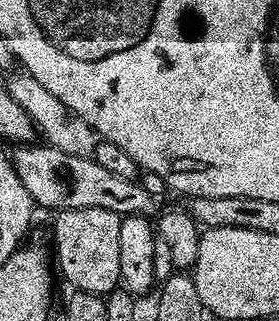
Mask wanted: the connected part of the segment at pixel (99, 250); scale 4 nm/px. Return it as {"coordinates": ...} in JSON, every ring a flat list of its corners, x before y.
{"coordinates":[[65,208,56,216,59,217,55,220,55,252,53,248,53,256,57,261,58,271,59,268,63,271,64,278,71,283,70,287,76,292,88,292,89,294,97,294,101,297,106,297,108,292,116,291,121,284,119,279,119,275,121,274,121,261,119,260,119,231,121,231,121,217,113,210,101,210,100,208]]}

